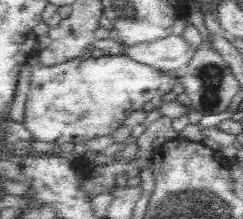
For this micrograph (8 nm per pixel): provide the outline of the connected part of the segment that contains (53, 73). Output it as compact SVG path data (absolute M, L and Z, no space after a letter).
M101 56L101 58L83 58L78 57L72 59L70 62L60 63L56 66L41 66L39 65L39 58L31 58L28 60L28 64L31 66L33 71L31 72L31 85L30 90L27 94L27 102L25 102L25 113L23 116L23 126L31 132L33 140L39 140L39 142L47 142L47 144L62 145L67 144L67 142L85 142L86 140L91 140L92 138L99 138L100 136L110 136L112 135L121 125L123 121L135 110L141 110L146 102L152 101L156 102L159 98L164 95L171 93L174 86L178 83L179 74L175 73L163 73L151 66L145 66L132 60L129 56Z

